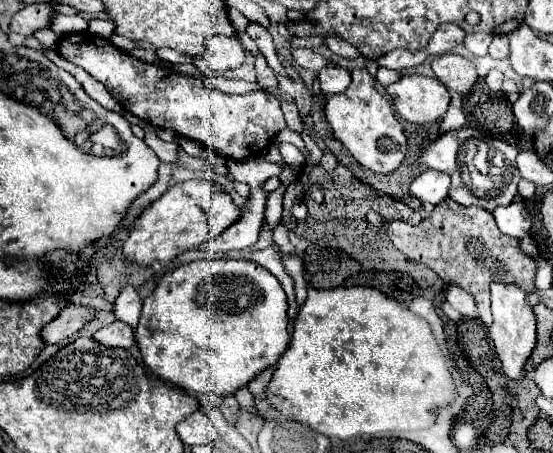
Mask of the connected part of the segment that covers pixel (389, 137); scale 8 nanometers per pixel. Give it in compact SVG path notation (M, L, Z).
M354 69L350 87L340 95L326 97L326 119L334 129L334 137L352 153L352 157L374 173L394 171L406 153L406 137L394 109L386 97L374 91L374 77L368 71Z

